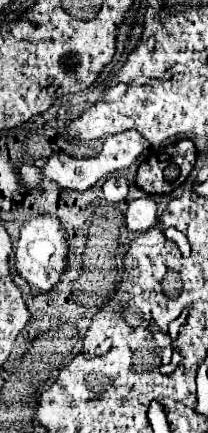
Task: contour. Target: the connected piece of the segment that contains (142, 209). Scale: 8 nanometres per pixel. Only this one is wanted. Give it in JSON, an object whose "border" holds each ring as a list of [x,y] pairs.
{"border":[[[150,196],[128,202],[126,226],[132,232],[144,232],[156,224],[156,202]]]}

